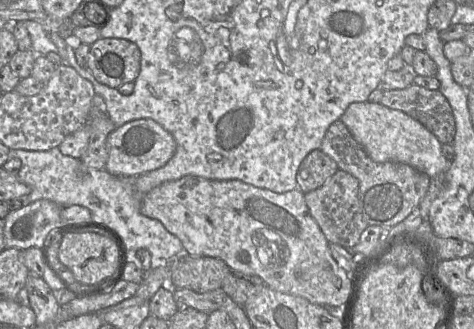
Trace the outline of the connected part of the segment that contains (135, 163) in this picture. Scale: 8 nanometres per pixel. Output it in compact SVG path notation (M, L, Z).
M146 118L130 121L108 137L108 160L105 170L115 176L138 176L163 167L174 155L176 141L159 123Z

